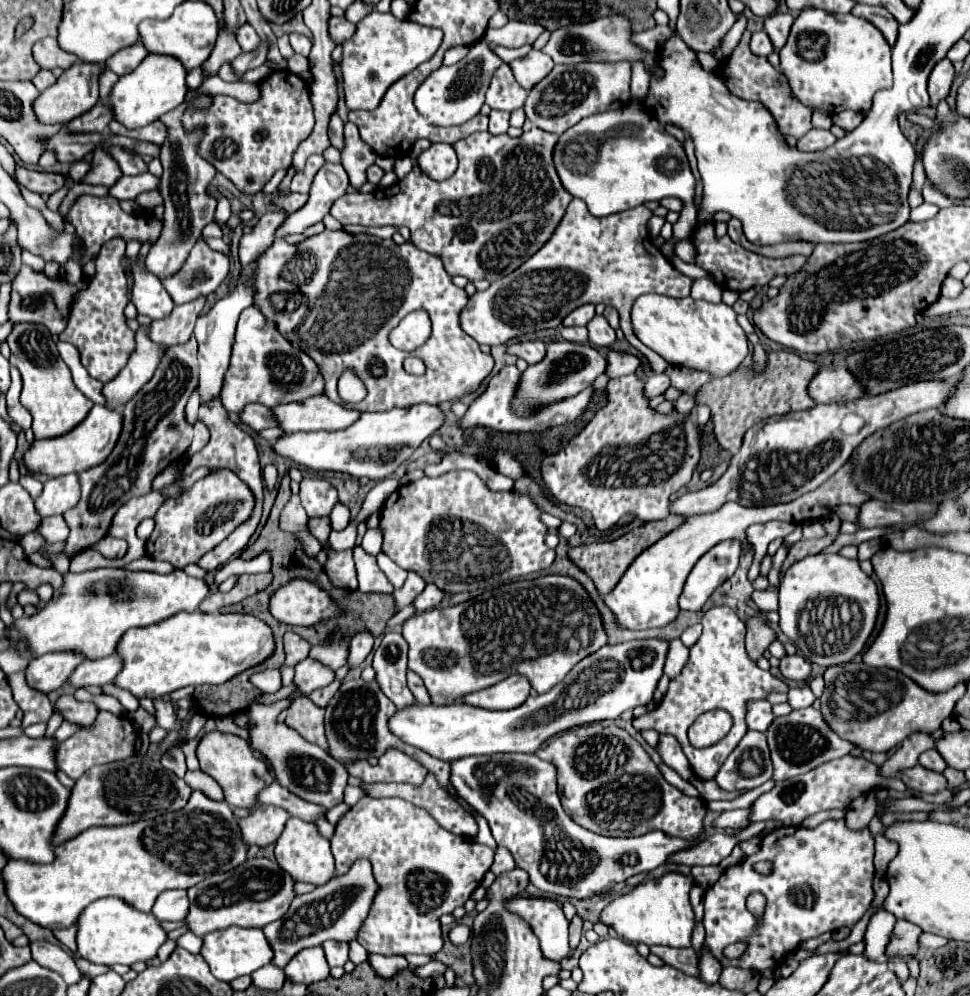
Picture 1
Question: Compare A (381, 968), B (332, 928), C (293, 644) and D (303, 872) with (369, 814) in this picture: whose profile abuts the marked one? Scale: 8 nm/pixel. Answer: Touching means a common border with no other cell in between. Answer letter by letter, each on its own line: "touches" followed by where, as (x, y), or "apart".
A: touches (386, 955)
B: touches (374, 895)
C: apart
D: touches (332, 856)

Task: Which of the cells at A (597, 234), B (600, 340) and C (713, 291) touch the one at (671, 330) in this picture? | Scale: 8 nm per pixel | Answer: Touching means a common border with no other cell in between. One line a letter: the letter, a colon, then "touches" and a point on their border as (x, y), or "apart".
A: touches (632, 327)
B: apart
C: touches (704, 299)

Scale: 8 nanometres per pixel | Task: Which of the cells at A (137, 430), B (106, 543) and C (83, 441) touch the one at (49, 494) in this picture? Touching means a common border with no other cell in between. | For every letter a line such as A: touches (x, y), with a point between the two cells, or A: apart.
A: touches (79, 498)
B: apart
C: touches (64, 475)

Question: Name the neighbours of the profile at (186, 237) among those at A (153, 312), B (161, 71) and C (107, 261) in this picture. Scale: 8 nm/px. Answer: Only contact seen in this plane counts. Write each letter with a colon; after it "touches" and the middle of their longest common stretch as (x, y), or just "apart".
A: touches (150, 271)
B: touches (169, 110)
C: apart

